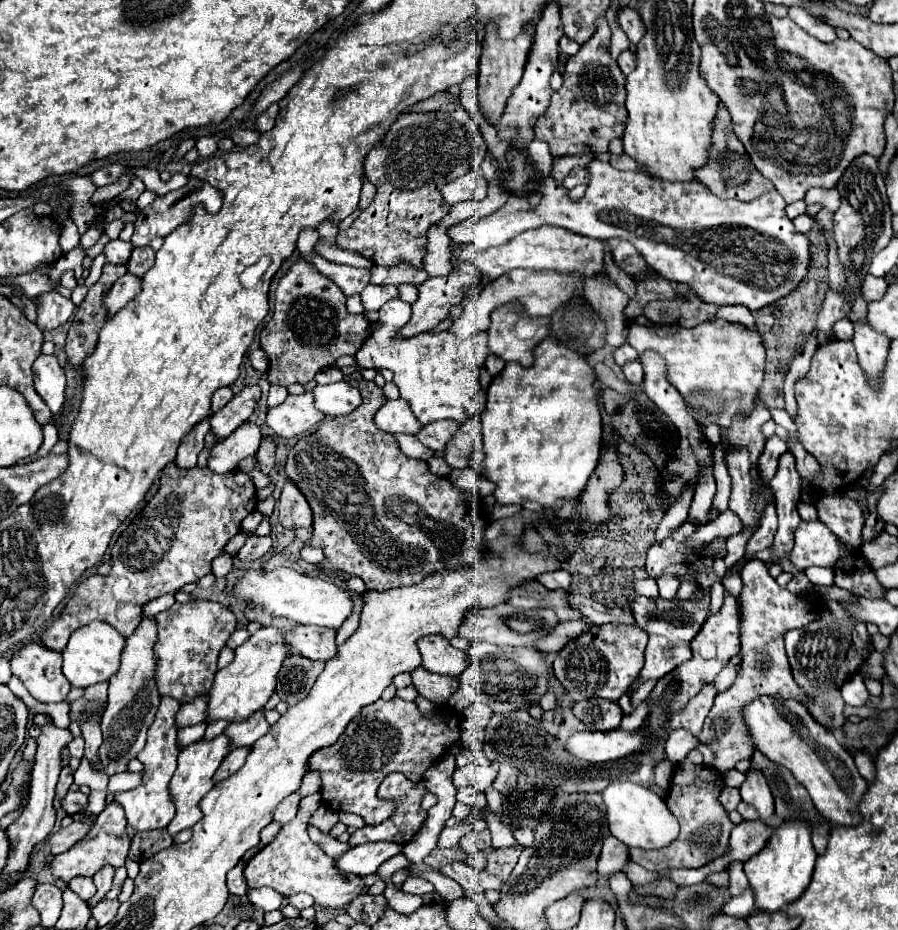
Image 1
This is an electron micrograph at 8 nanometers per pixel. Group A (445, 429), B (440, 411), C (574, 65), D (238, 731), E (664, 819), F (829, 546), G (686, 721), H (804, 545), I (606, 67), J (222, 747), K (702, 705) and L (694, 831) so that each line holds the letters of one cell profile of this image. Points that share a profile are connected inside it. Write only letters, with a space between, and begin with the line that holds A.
A
B
C I
D
E
F H
G K
J
L

